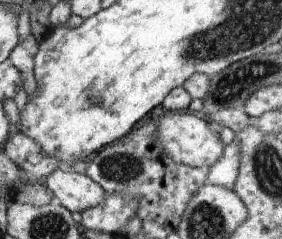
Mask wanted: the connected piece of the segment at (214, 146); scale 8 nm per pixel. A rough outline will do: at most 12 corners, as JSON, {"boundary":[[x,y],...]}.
{"boundary":[[170,111],[154,120],[176,164],[209,168],[225,147],[205,114]]}

